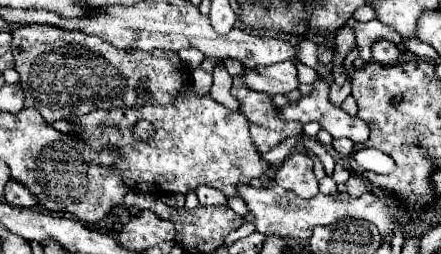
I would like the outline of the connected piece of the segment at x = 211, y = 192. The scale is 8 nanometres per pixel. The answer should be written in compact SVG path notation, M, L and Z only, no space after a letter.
M200 186L195 190L195 193L199 199L200 204L202 205L226 205L227 198L214 188L208 186Z

